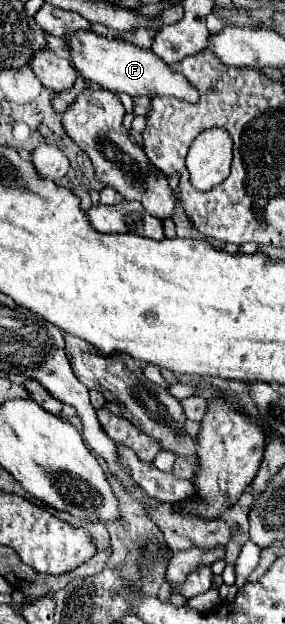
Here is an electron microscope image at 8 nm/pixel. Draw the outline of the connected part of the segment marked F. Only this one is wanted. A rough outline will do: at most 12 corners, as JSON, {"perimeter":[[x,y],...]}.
{"perimeter":[[91,29],[67,35],[75,71],[131,97],[197,91],[149,49]]}

